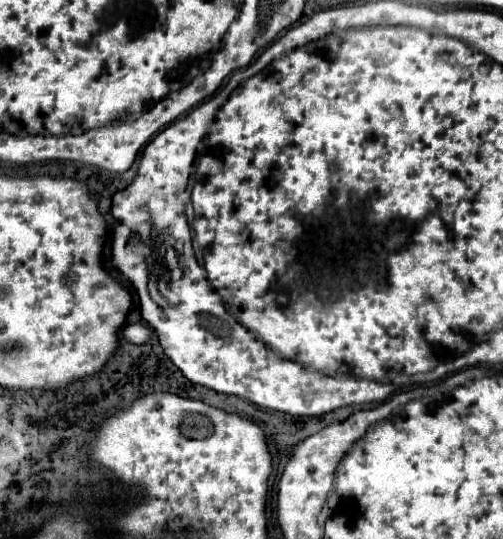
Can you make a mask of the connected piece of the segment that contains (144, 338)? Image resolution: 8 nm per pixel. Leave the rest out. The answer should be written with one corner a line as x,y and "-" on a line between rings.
135,323
135,325
125,325
123,331
121,331
121,337
129,343
147,343
149,337
151,337
151,329
147,325
141,325
141,323

